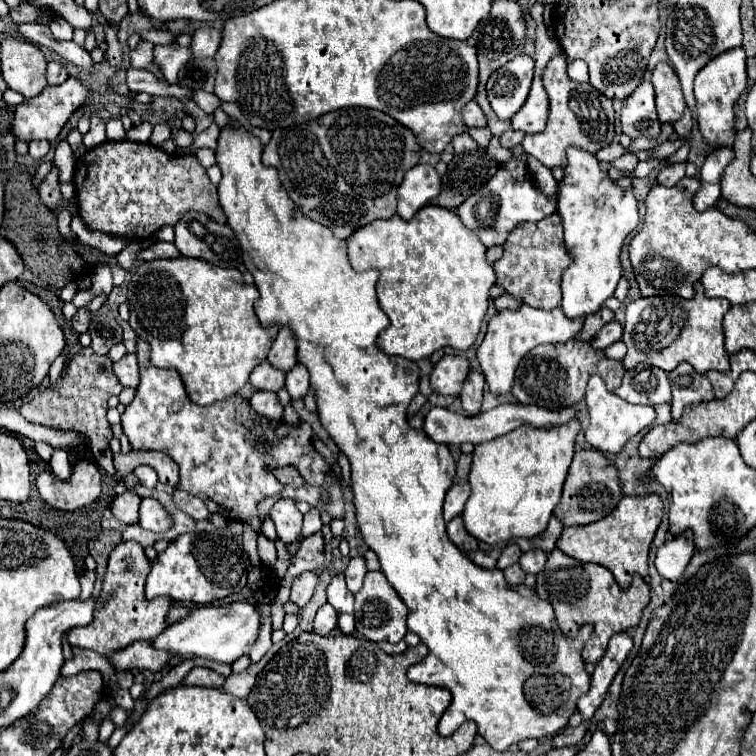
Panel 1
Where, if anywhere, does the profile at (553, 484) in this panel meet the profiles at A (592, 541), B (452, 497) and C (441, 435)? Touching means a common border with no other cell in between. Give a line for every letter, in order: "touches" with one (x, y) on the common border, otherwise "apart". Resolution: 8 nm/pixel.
A: apart
B: touches (468, 497)
C: touches (525, 425)

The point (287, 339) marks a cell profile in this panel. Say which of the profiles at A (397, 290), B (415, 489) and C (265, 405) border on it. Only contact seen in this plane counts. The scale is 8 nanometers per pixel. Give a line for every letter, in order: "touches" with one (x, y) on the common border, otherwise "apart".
A: apart
B: touches (295, 339)
C: apart

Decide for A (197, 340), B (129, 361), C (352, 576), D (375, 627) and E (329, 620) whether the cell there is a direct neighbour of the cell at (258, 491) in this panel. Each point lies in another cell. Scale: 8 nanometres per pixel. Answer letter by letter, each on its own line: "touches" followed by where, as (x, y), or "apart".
A: touches (181, 377)
B: touches (138, 370)
C: apart
D: apart
E: apart

